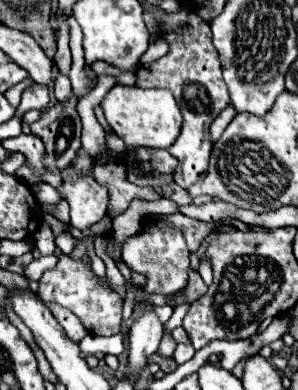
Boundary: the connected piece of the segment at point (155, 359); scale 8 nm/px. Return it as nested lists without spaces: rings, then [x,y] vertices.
[[[159,353],[149,355],[149,357],[147,357],[147,363],[156,363],[161,367],[161,371],[163,371],[163,373],[173,373],[173,371],[177,369],[177,363],[175,363],[175,359],[173,359],[173,357],[161,357]]]

